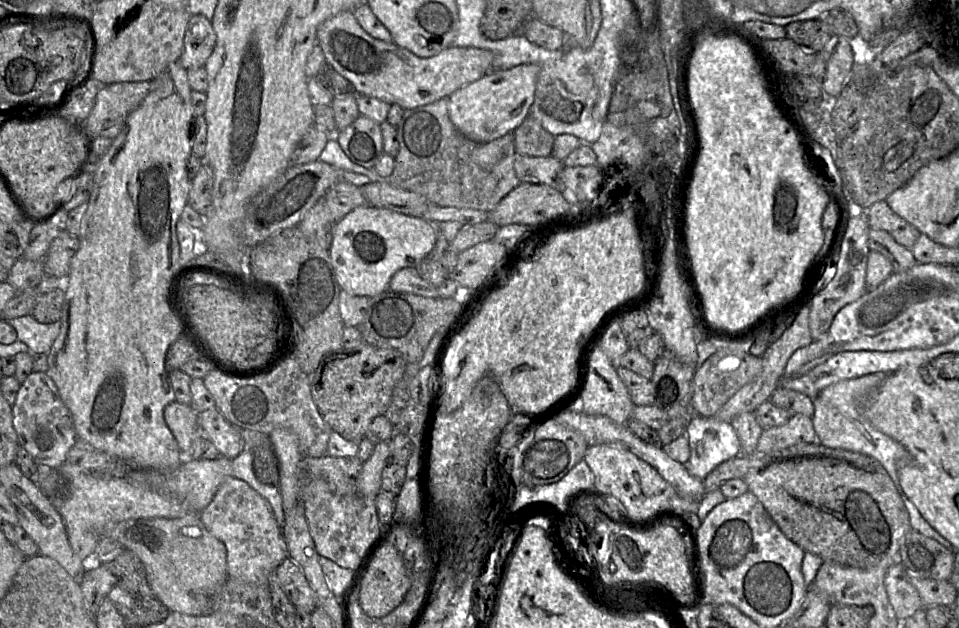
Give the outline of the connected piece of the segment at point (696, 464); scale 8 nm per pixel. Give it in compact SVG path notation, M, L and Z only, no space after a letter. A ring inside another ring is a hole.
M695 415L686 425L685 435L689 441L690 457L684 466L690 475L701 481L717 466L742 453L740 441L731 423L716 417Z

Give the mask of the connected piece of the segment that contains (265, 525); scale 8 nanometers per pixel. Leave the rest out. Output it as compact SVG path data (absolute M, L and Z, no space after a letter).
M230 476L220 484L210 504L199 515L206 529L226 548L227 576L269 586L270 574L288 557L288 547L282 528L278 525L269 503L246 482Z

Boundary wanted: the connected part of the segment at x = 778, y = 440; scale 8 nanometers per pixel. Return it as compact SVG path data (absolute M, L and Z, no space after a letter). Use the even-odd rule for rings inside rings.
M796 414L791 415L782 426L764 429L760 435L756 451L770 453L799 443L814 443L816 433L811 418Z

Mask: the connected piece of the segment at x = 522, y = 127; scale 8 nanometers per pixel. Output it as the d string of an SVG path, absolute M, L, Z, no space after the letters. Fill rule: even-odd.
M528 115L513 131L513 136L516 153L535 157L551 156L555 137L533 116Z

